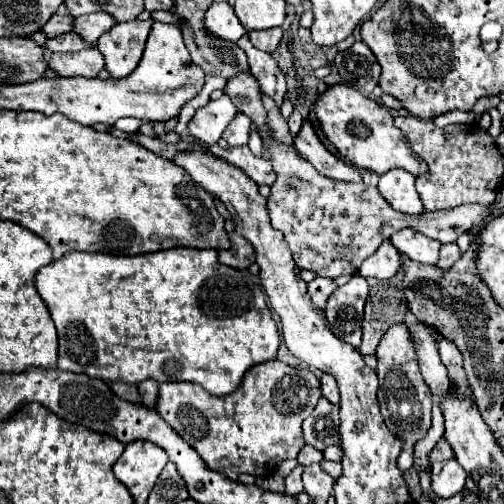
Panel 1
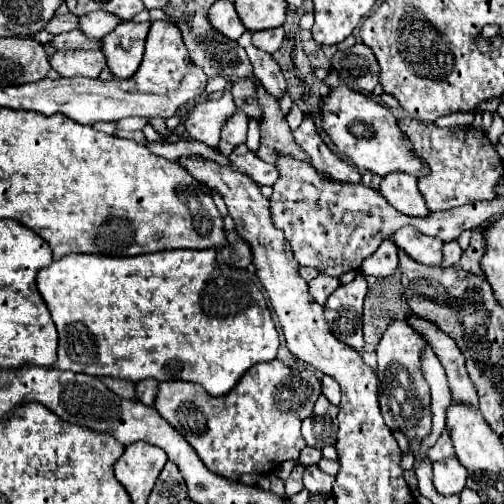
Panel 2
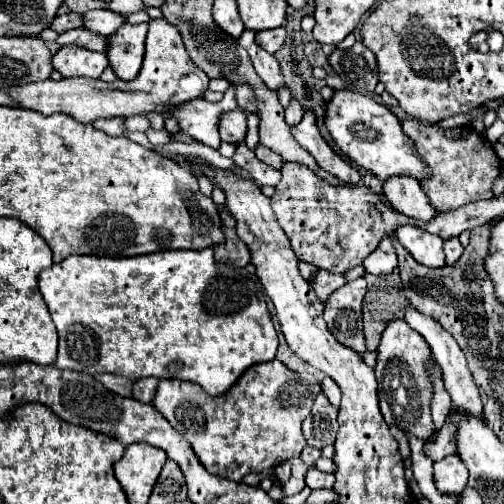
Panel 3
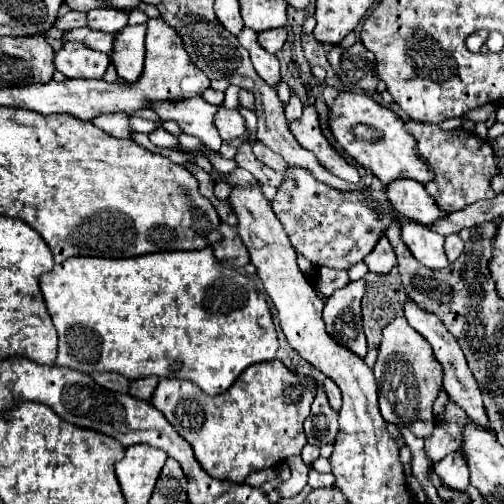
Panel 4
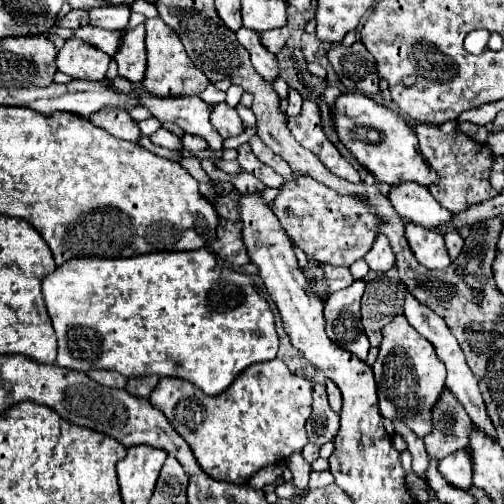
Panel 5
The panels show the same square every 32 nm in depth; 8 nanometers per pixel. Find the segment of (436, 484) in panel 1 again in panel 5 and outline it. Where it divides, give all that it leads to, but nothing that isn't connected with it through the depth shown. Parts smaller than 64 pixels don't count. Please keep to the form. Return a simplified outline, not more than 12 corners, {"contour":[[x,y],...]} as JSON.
{"contour":[[468,448],[438,462],[444,480],[454,488],[472,486],[472,458]]}

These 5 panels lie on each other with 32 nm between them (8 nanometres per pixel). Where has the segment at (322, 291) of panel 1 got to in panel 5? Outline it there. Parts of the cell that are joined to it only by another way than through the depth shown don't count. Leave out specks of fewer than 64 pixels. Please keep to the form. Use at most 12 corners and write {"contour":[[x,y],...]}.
{"contour":[[326,266],[328,292],[354,282],[350,268]]}

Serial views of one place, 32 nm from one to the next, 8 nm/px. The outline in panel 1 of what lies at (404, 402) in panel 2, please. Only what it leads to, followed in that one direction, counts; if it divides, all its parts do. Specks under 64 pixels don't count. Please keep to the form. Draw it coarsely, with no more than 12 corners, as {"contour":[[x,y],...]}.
{"contour":[[404,324],[376,348],[378,404],[404,450],[428,432],[432,392]]}

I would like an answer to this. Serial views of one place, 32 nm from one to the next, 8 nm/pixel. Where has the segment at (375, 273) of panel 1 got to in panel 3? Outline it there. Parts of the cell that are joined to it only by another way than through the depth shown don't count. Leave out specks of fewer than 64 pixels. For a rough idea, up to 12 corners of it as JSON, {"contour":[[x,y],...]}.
{"contour":[[390,238],[362,262],[368,274],[388,276],[398,266]]}

